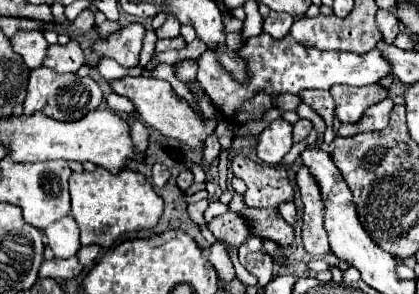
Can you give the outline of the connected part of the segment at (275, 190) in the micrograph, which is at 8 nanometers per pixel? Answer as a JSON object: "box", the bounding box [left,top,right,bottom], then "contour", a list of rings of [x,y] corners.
{"box":[232,154,294,212],"contour":[[[236,154],[232,160],[232,172],[248,186],[244,194],[244,204],[248,208],[272,208],[278,212],[284,202],[294,200],[294,188],[284,164],[268,166],[254,162],[244,154]]]}

